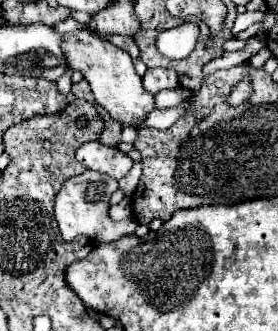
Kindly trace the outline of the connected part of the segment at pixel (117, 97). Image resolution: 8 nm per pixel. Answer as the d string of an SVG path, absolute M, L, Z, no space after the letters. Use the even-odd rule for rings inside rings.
M86 28L72 30L62 34L62 52L66 56L66 68L82 72L84 80L90 84L96 102L120 124L138 124L146 118L150 110L154 110L154 96L144 90L140 76L134 70L132 58L128 52L120 50L106 38L94 34Z

